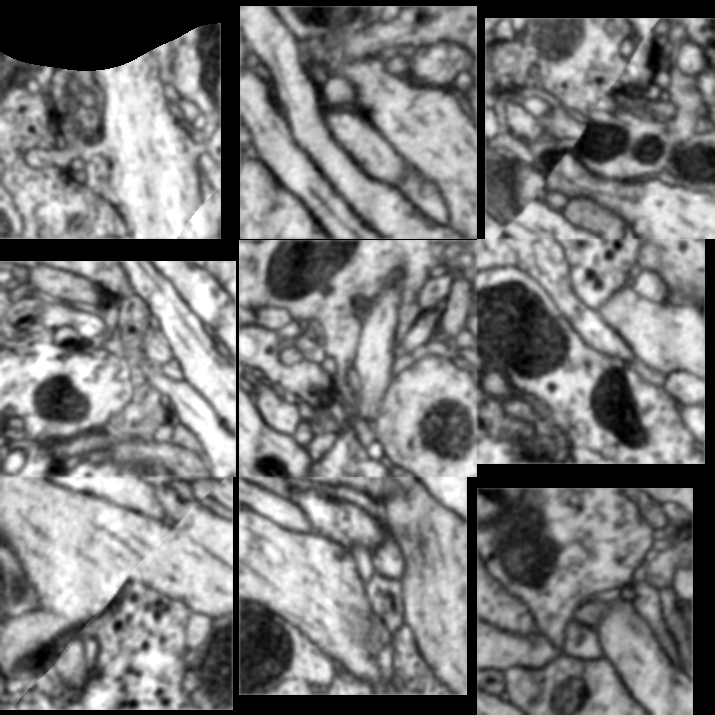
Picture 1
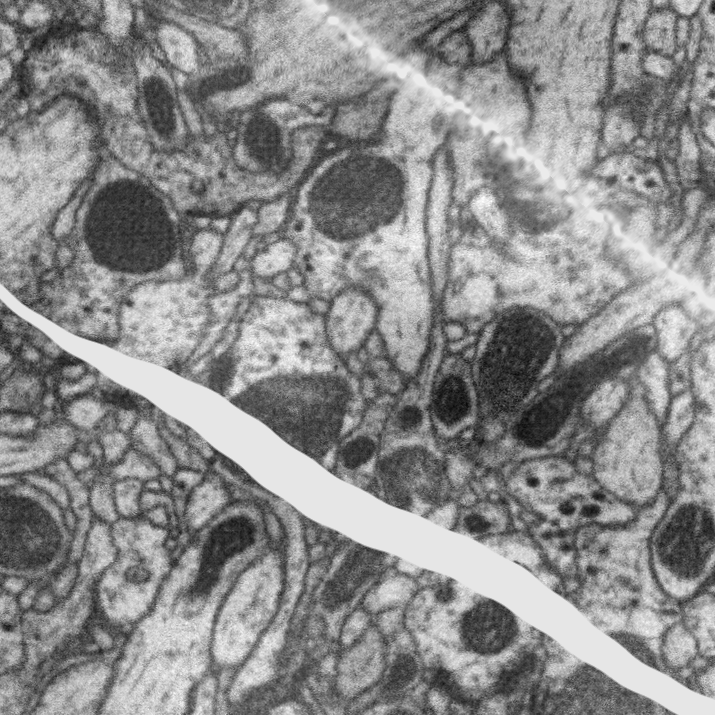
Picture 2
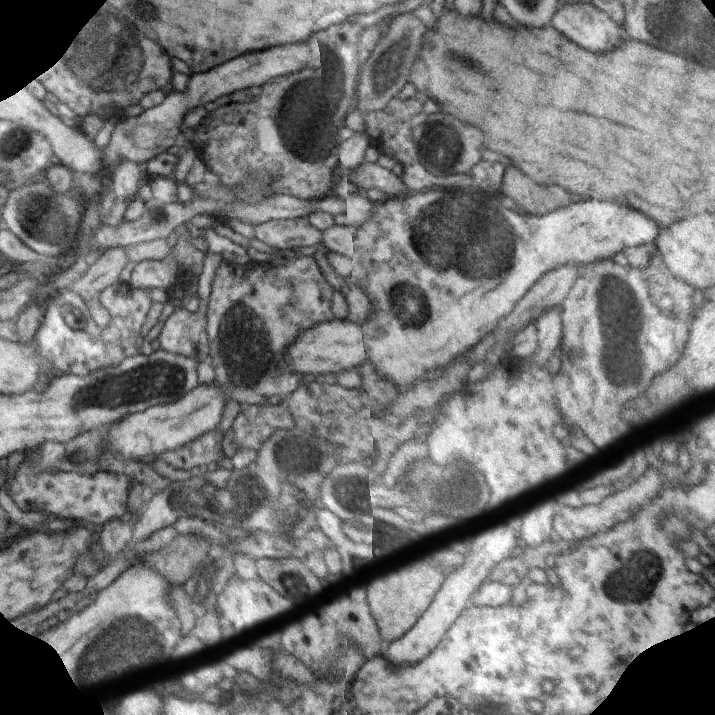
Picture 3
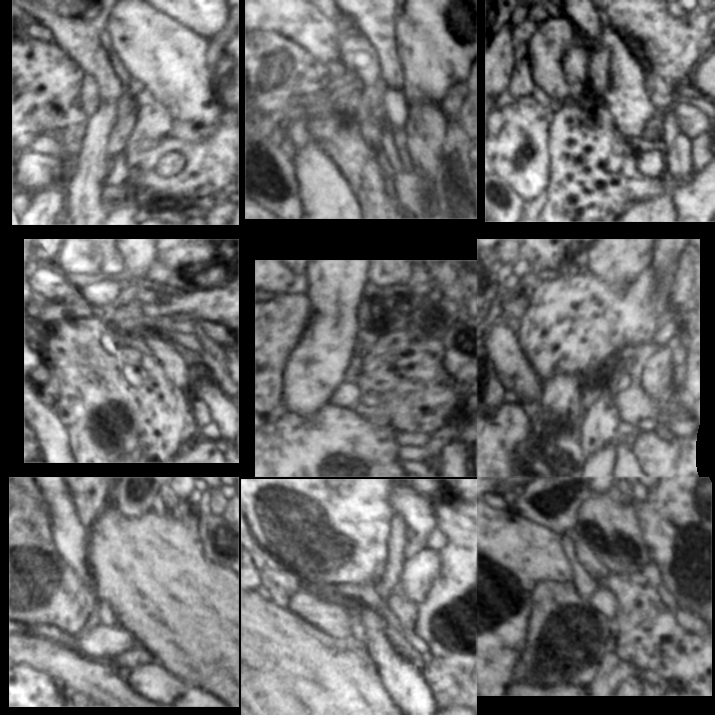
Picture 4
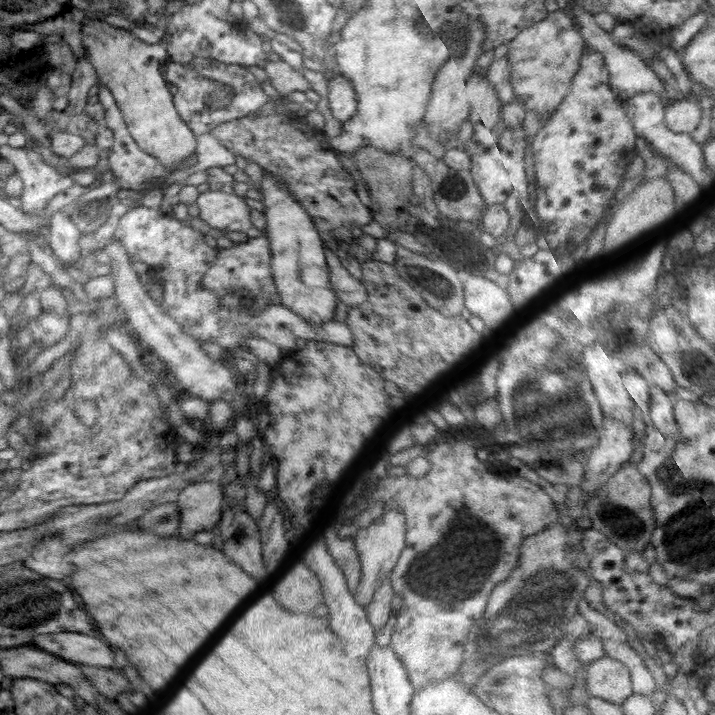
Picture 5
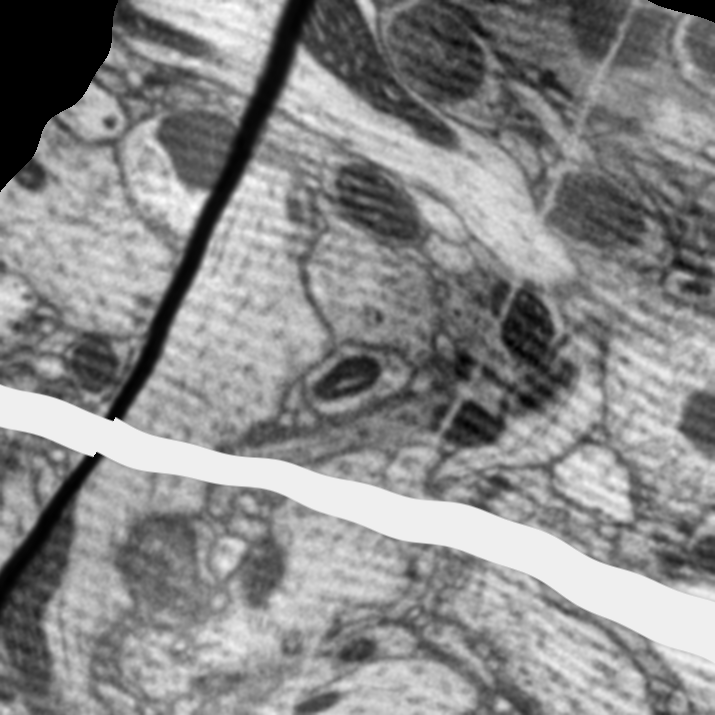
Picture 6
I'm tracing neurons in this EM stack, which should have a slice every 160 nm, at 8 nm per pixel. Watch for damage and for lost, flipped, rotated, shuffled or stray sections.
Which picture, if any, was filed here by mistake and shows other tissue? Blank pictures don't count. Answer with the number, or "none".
6

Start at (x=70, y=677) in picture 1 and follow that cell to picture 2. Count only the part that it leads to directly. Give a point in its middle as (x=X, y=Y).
(x=635, y=307)

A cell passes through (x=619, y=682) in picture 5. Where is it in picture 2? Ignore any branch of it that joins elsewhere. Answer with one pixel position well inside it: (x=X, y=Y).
(x=659, y=31)

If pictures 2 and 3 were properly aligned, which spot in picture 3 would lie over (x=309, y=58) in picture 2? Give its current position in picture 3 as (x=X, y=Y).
(x=543, y=121)

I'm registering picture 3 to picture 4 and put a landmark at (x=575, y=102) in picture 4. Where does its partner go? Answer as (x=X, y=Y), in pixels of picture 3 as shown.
(x=248, y=664)

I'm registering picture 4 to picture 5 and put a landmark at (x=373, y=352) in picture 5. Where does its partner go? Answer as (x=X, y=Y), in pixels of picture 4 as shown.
(x=363, y=403)

